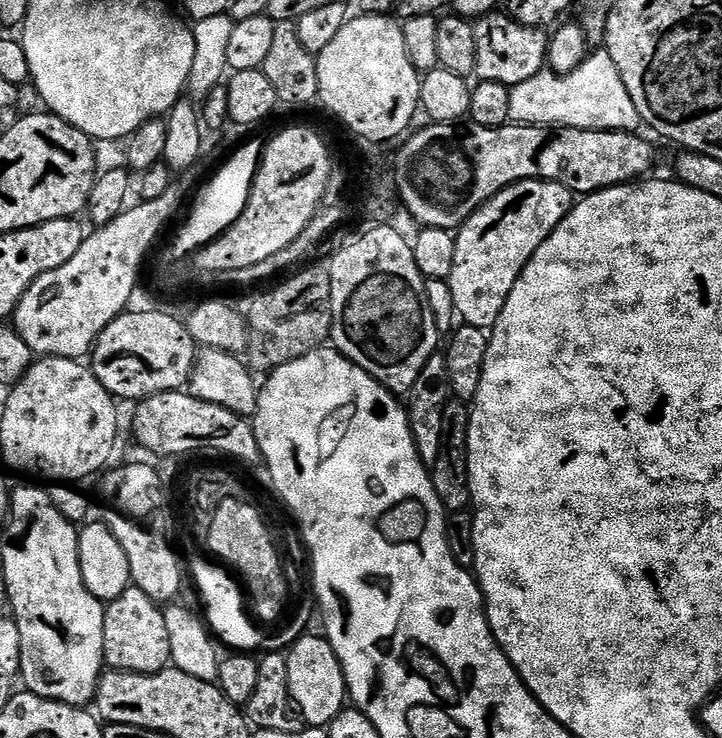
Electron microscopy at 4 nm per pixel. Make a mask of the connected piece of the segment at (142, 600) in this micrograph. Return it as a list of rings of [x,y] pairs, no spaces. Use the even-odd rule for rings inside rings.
[[[129,586],[121,596],[107,601],[104,610],[104,663],[109,669],[134,674],[154,674],[172,664],[164,608],[141,588]]]

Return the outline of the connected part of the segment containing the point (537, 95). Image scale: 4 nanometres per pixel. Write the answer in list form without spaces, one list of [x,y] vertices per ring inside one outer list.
[[[606,50],[593,51],[582,66],[578,66],[576,70],[565,76],[545,70],[526,82],[511,85],[511,90],[510,114],[512,120],[518,124],[593,128],[593,130],[602,130],[603,132],[636,132],[642,124],[638,110],[622,82],[622,74],[618,74],[618,66],[614,66],[614,58],[610,58],[610,54]]]

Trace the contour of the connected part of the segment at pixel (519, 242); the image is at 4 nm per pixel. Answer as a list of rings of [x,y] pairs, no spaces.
[[[523,180],[517,184],[512,184],[506,190],[502,190],[498,194],[494,194],[494,198],[490,198],[480,209],[470,217],[466,223],[460,225],[456,232],[456,249],[454,250],[454,270],[448,275],[448,285],[450,286],[450,294],[454,298],[454,306],[456,307],[457,317],[465,325],[470,327],[483,328],[491,330],[498,322],[498,318],[502,314],[502,310],[506,306],[506,298],[510,298],[510,290],[514,290],[514,286],[518,282],[518,278],[522,274],[522,270],[534,258],[534,254],[538,250],[538,246],[542,246],[542,242],[546,242],[546,238],[550,238],[550,234],[558,225],[565,220],[568,213],[574,207],[574,194],[566,186],[562,186],[553,180]]]

